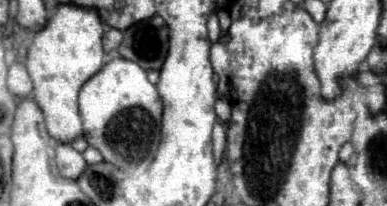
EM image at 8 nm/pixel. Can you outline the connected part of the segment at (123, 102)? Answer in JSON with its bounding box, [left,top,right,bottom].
[80,58,162,168]

